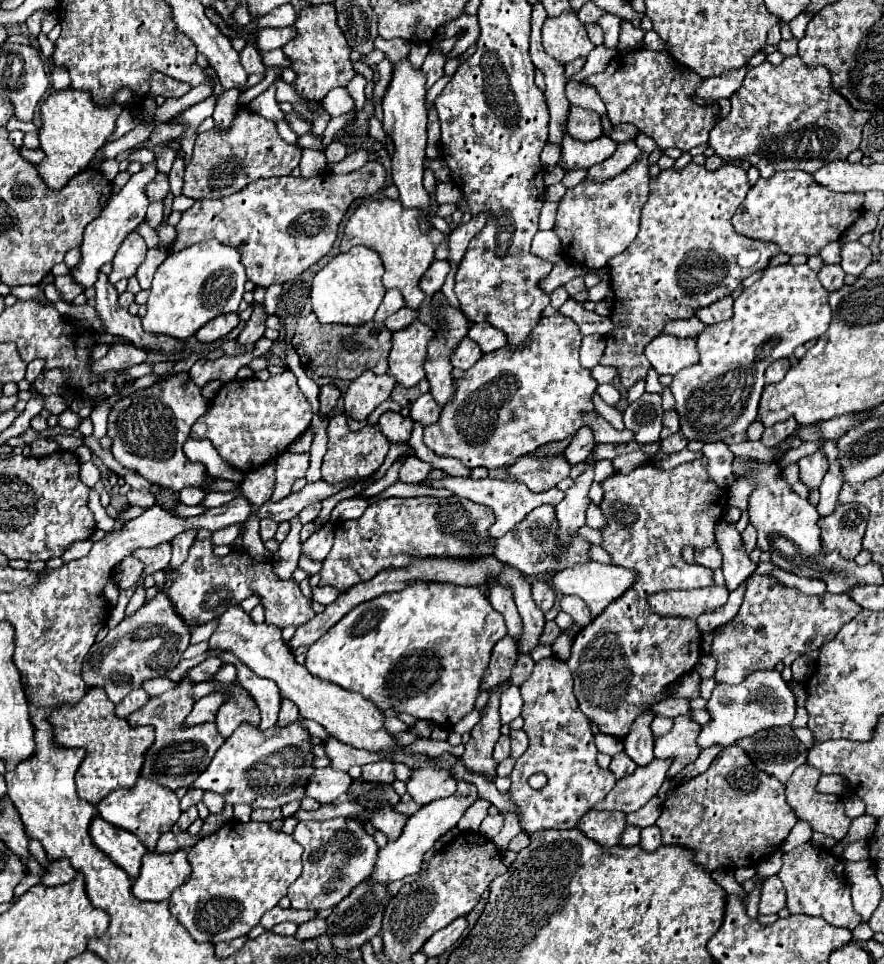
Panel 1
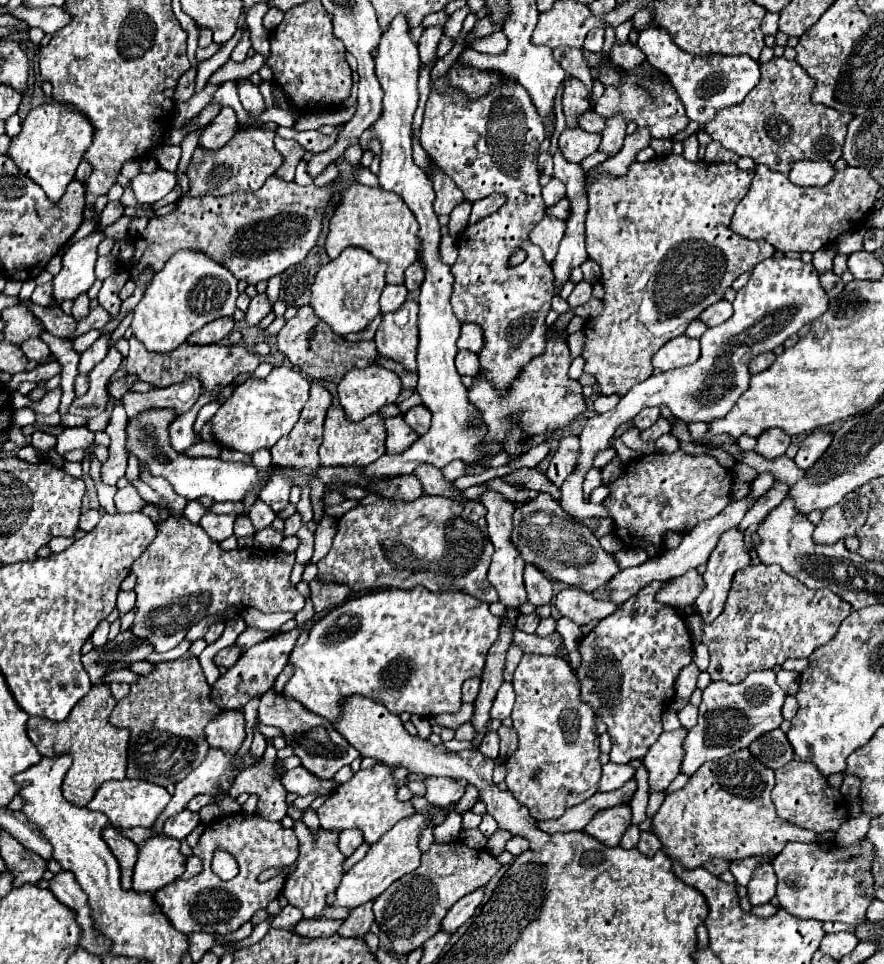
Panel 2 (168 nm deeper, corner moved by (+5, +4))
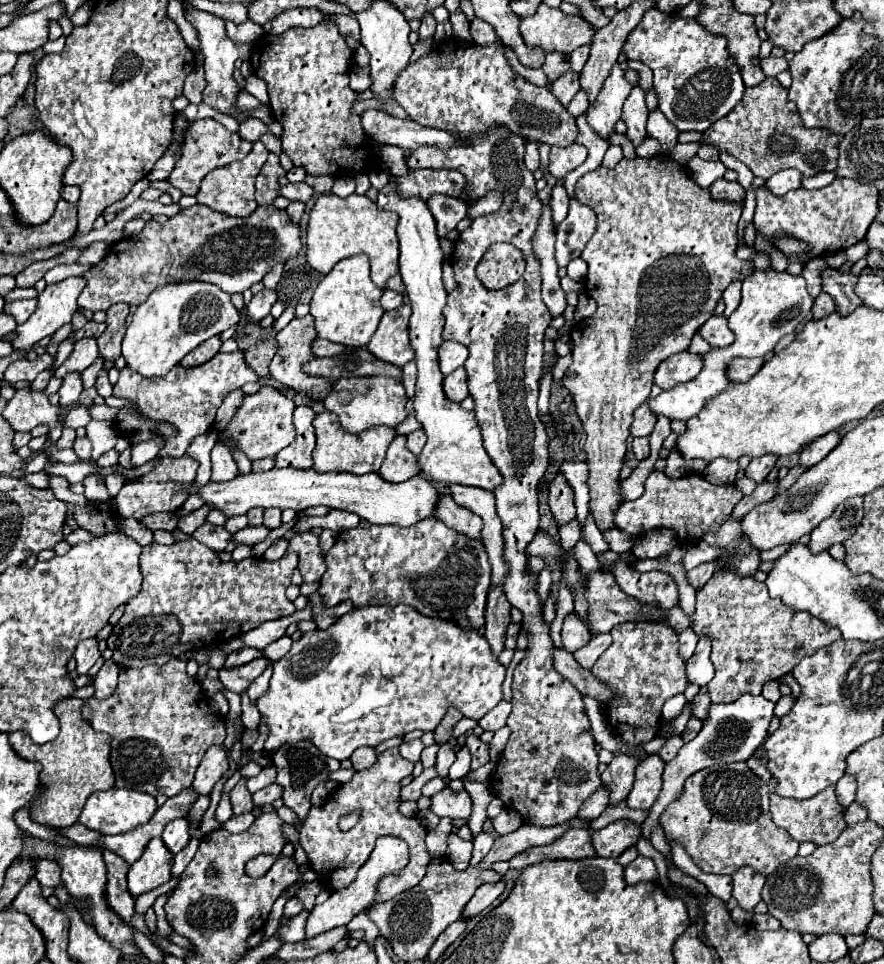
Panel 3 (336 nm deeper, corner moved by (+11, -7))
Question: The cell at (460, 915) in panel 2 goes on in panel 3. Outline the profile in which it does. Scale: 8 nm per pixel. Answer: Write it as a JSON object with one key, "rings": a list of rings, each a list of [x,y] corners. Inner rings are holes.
{"rings":[[[504,881],[488,883],[488,885],[478,887],[474,897],[470,899],[470,903],[466,903],[462,919],[472,919],[474,915],[478,915],[482,909],[486,909],[490,903],[494,903],[502,895],[502,891],[504,891]]]}

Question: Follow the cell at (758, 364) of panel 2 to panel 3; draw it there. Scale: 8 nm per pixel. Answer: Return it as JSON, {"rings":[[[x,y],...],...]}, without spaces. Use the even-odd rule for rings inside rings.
{"rings":[[[756,357],[756,359],[734,359],[728,365],[728,377],[736,383],[744,383],[748,381],[752,375],[756,375],[764,365],[764,359]]]}

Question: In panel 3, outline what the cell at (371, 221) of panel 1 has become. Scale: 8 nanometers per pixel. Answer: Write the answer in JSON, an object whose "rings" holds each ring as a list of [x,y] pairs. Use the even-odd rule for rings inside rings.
{"rings":[[[324,193],[318,197],[310,211],[310,223],[308,223],[308,235],[306,235],[306,261],[320,273],[330,273],[332,267],[342,261],[344,257],[352,255],[368,255],[370,257],[370,267],[372,267],[372,281],[376,287],[384,287],[392,275],[398,273],[398,239],[396,239],[396,227],[398,227],[400,217],[396,213],[386,213],[376,207],[374,201],[370,201],[366,195],[350,195],[350,197],[338,197],[334,193]]]}

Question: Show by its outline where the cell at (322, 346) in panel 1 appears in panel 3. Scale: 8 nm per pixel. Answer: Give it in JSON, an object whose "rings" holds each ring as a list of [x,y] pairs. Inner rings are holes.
{"rings":[[[306,315],[306,317],[300,317],[300,319],[292,319],[278,335],[276,335],[276,343],[278,343],[278,351],[270,363],[270,375],[280,381],[282,385],[288,385],[292,387],[294,391],[298,391],[300,395],[306,395],[310,397],[312,401],[322,401],[330,395],[332,387],[334,387],[334,381],[332,379],[320,379],[320,377],[314,377],[314,375],[304,375],[304,369],[302,365],[308,363],[308,359],[314,359],[314,353],[312,353],[312,341],[316,339],[316,329],[314,329],[314,323],[312,323],[312,315]]]}

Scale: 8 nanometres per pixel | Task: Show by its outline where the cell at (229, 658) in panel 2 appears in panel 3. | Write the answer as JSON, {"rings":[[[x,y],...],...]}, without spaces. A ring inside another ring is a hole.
{"rings":[[[240,649],[240,651],[234,651],[226,657],[224,667],[232,669],[232,667],[238,667],[238,665],[246,665],[246,663],[250,663],[252,659],[256,659],[260,655],[262,655],[262,651],[258,651],[258,649]]]}

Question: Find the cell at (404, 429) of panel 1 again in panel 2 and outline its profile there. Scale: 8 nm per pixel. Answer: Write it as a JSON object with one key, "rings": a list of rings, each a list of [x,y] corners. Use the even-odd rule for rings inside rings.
{"rings":[[[402,416],[386,418],[386,432],[388,432],[386,438],[388,454],[402,454],[418,438],[418,434],[414,434],[414,430],[404,422]]]}

